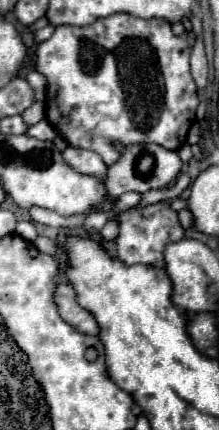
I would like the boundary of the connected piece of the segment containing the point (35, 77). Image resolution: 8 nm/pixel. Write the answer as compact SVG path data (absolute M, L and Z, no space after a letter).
M30 71L28 77L26 77L26 81L28 81L30 87L34 89L36 99L44 99L44 95L46 95L46 79L42 79L42 73Z

